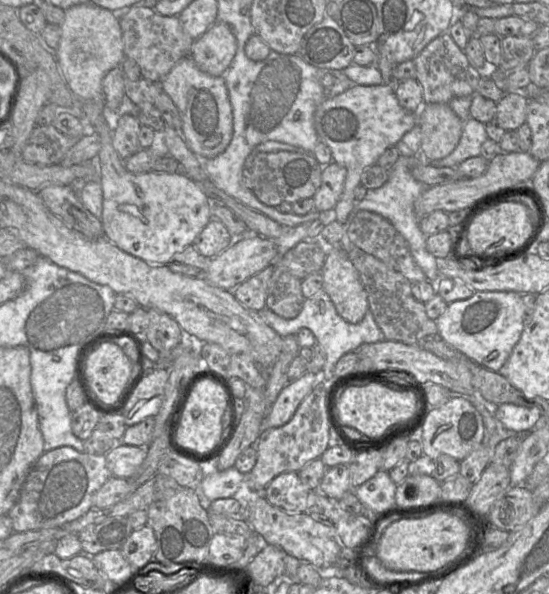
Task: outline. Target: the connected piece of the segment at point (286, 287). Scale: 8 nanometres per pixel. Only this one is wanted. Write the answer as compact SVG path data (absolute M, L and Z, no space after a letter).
M272 264L266 308L285 319L295 318L301 312L305 301L301 281L285 266Z

